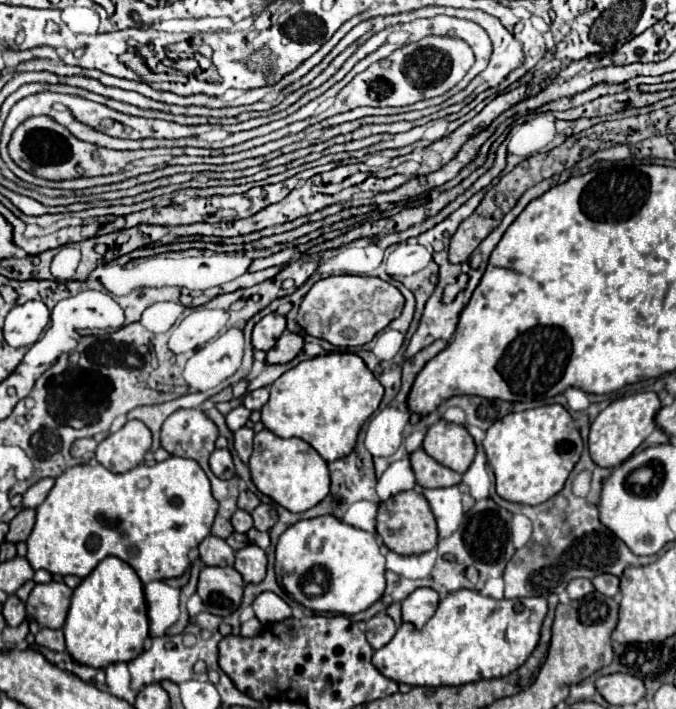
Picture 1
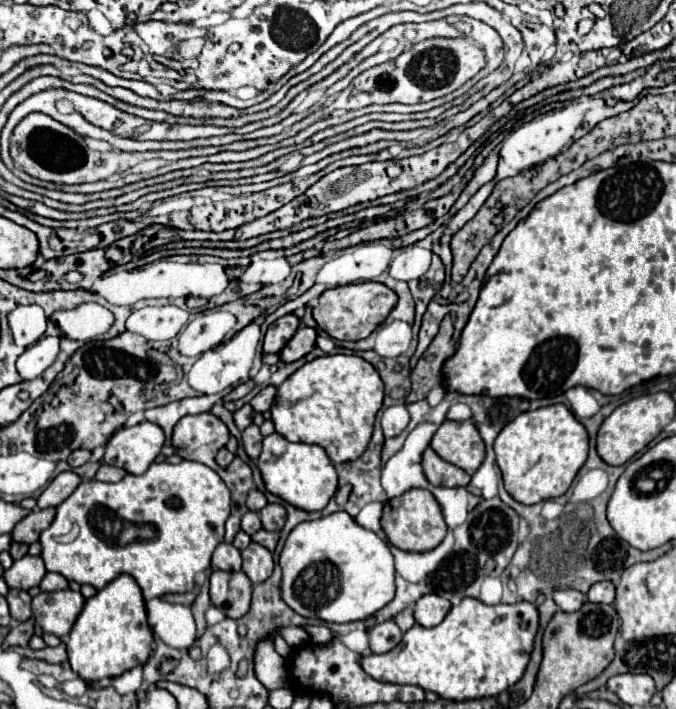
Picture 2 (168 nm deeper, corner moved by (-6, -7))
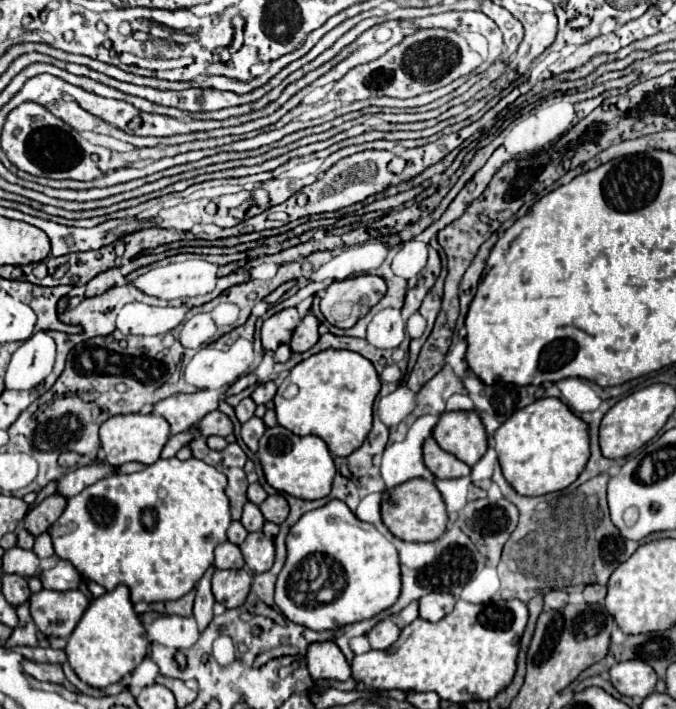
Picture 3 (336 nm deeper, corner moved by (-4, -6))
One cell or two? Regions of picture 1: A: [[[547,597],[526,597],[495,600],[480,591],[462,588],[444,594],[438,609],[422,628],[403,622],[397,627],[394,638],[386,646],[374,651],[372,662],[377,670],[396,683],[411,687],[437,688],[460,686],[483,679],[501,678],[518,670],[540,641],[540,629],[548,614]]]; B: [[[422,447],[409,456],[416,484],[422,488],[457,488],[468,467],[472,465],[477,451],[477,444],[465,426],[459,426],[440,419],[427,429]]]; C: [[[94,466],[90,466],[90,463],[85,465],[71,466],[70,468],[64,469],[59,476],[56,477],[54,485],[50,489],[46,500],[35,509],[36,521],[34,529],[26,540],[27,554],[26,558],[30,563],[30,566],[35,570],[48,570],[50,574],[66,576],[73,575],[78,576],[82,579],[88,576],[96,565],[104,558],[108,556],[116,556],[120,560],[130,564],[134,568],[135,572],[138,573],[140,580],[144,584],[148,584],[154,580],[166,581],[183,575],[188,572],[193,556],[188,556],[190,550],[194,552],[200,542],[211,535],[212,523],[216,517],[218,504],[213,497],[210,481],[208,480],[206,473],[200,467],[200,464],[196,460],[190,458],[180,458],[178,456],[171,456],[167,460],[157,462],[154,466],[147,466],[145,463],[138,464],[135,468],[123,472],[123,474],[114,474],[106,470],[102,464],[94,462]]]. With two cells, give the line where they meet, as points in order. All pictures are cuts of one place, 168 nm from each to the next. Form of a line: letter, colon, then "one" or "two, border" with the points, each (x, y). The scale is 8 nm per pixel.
A: one
B: two, border (420, 447), (433, 459), (461, 475)
C: one

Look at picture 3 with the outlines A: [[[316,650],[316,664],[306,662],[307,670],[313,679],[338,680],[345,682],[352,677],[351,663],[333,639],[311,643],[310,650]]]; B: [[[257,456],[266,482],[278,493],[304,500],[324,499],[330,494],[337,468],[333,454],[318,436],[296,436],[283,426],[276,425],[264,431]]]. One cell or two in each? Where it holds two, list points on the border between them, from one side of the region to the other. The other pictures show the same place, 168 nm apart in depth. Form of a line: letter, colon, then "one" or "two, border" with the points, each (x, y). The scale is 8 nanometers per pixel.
A: one
B: one

